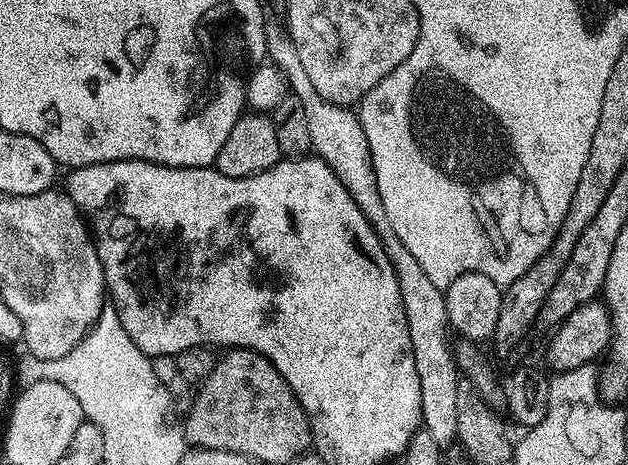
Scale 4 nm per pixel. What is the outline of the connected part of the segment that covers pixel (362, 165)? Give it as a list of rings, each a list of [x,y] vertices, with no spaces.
[[[268,21],[266,48],[268,61],[283,72],[286,85],[292,95],[298,98],[305,109],[306,126],[312,151],[333,170],[341,184],[349,191],[358,209],[374,226],[382,240],[382,246],[393,263],[401,287],[402,304],[405,306],[406,324],[409,326],[410,345],[413,346],[413,360],[417,367],[417,378],[421,383],[422,427],[432,435],[439,447],[450,449],[457,436],[457,398],[461,387],[461,374],[456,366],[453,342],[449,340],[451,327],[448,322],[447,300],[442,287],[430,281],[422,269],[420,260],[406,249],[389,220],[388,211],[381,198],[379,182],[372,166],[372,152],[365,137],[362,119],[356,111],[341,104],[329,102],[313,87],[309,74],[298,57],[297,48],[288,35],[286,27],[279,21]]]

